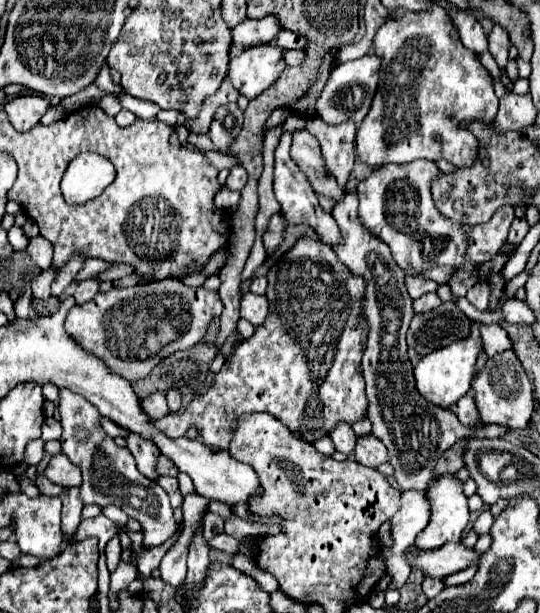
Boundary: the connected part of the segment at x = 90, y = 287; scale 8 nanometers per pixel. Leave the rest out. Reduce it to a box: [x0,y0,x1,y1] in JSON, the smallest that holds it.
[73,280,99,304]

